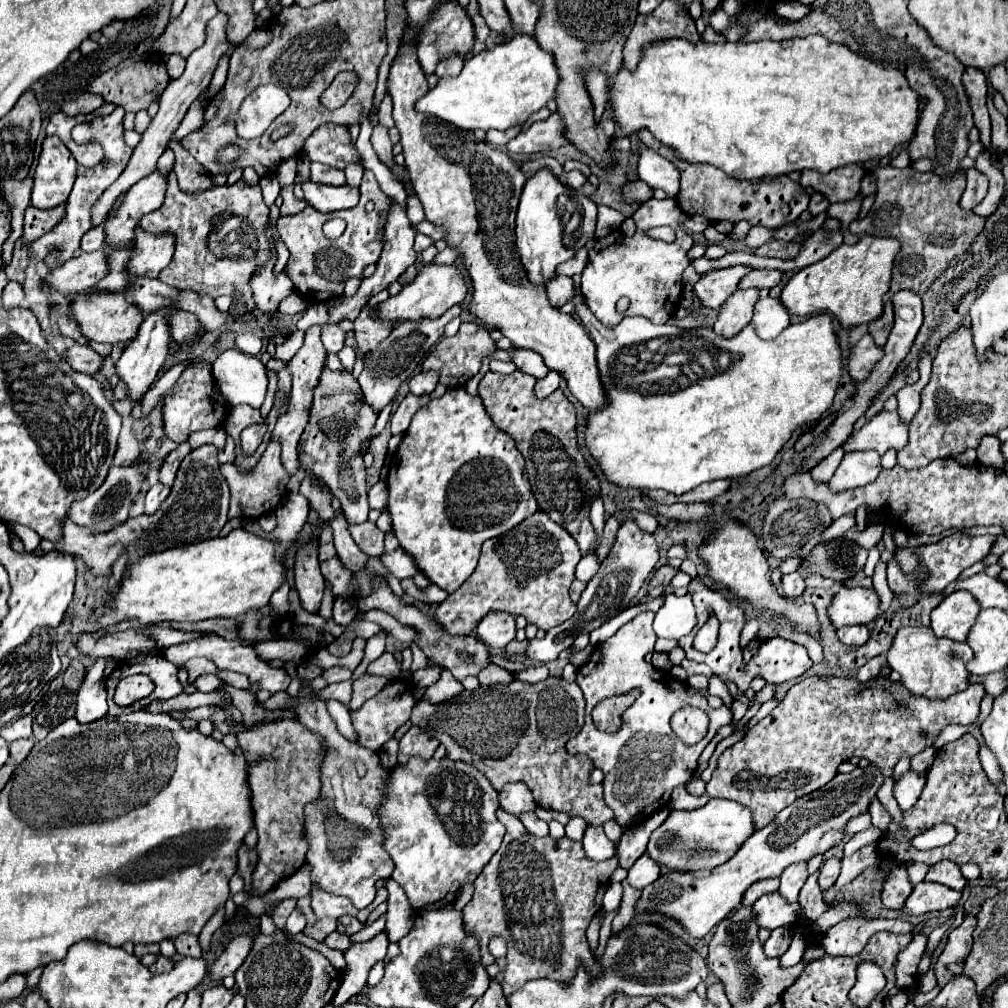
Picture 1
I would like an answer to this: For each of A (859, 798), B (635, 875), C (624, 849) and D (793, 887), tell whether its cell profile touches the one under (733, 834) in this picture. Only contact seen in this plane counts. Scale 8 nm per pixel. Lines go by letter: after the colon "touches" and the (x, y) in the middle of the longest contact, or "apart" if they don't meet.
A: touches (718, 864)
B: touches (653, 859)
C: touches (655, 829)
D: apart

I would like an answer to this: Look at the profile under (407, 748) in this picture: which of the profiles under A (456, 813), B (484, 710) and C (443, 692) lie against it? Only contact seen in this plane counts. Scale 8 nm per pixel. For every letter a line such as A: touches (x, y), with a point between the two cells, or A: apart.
A: touches (414, 756)
B: touches (427, 731)
C: apart

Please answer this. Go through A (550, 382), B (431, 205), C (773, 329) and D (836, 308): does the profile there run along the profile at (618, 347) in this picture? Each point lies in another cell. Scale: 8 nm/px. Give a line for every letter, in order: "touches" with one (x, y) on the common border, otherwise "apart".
A: apart
B: touches (595, 362)
C: touches (764, 338)
D: touches (821, 313)

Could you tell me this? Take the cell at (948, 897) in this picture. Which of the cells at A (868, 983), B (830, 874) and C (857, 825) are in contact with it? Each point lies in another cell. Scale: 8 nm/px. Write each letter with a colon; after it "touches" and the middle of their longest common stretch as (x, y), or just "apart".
A: apart
B: apart
C: apart

